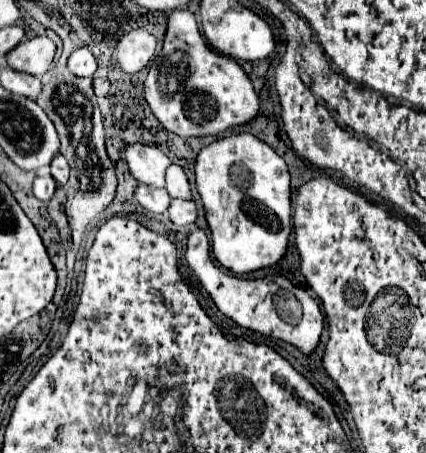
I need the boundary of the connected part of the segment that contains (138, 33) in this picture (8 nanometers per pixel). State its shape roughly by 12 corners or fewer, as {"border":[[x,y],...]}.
{"border":[[133,29],[119,39],[125,73],[141,71],[155,53],[155,37]]}

